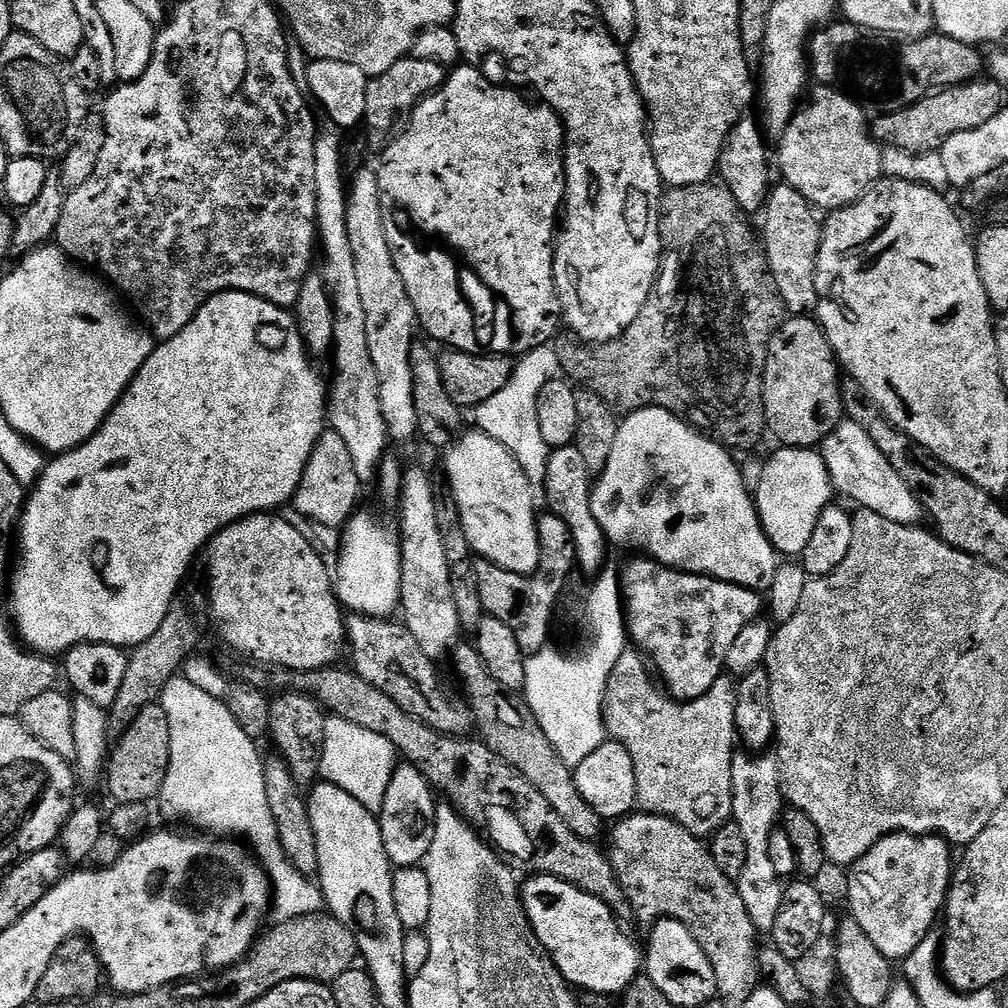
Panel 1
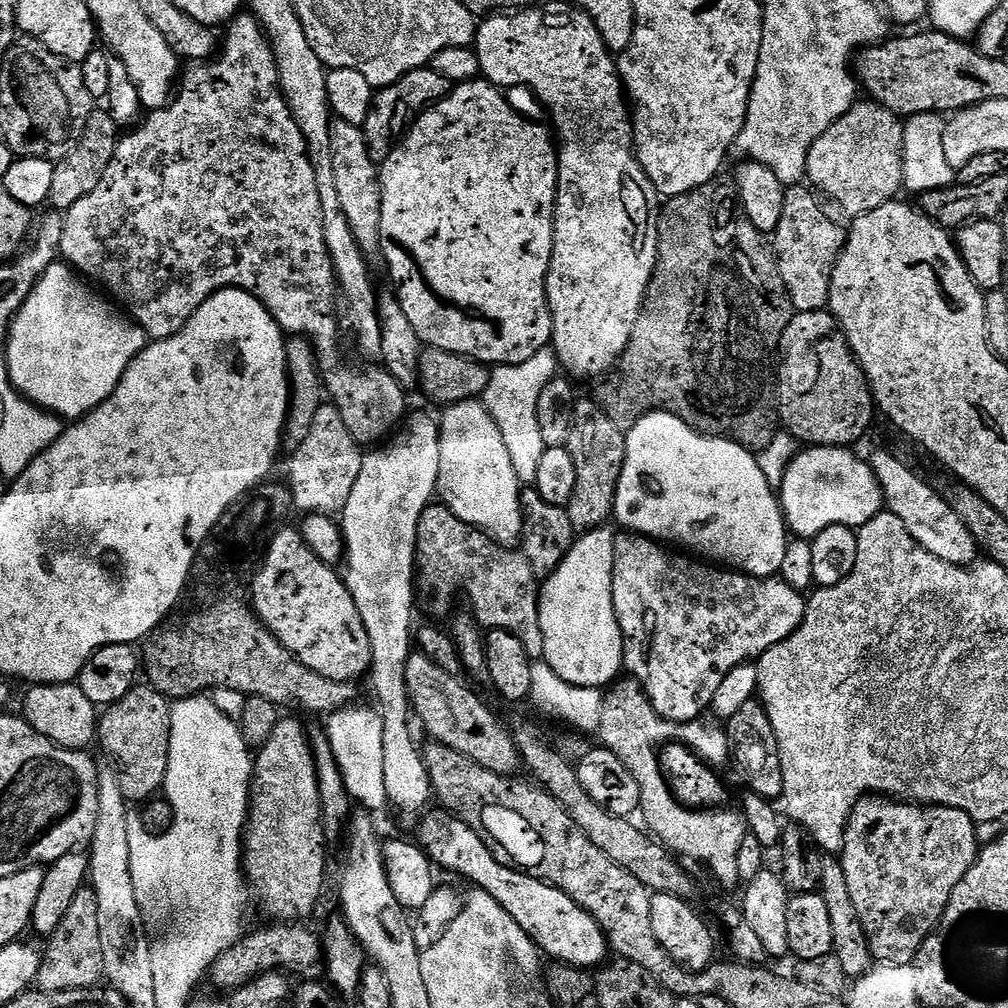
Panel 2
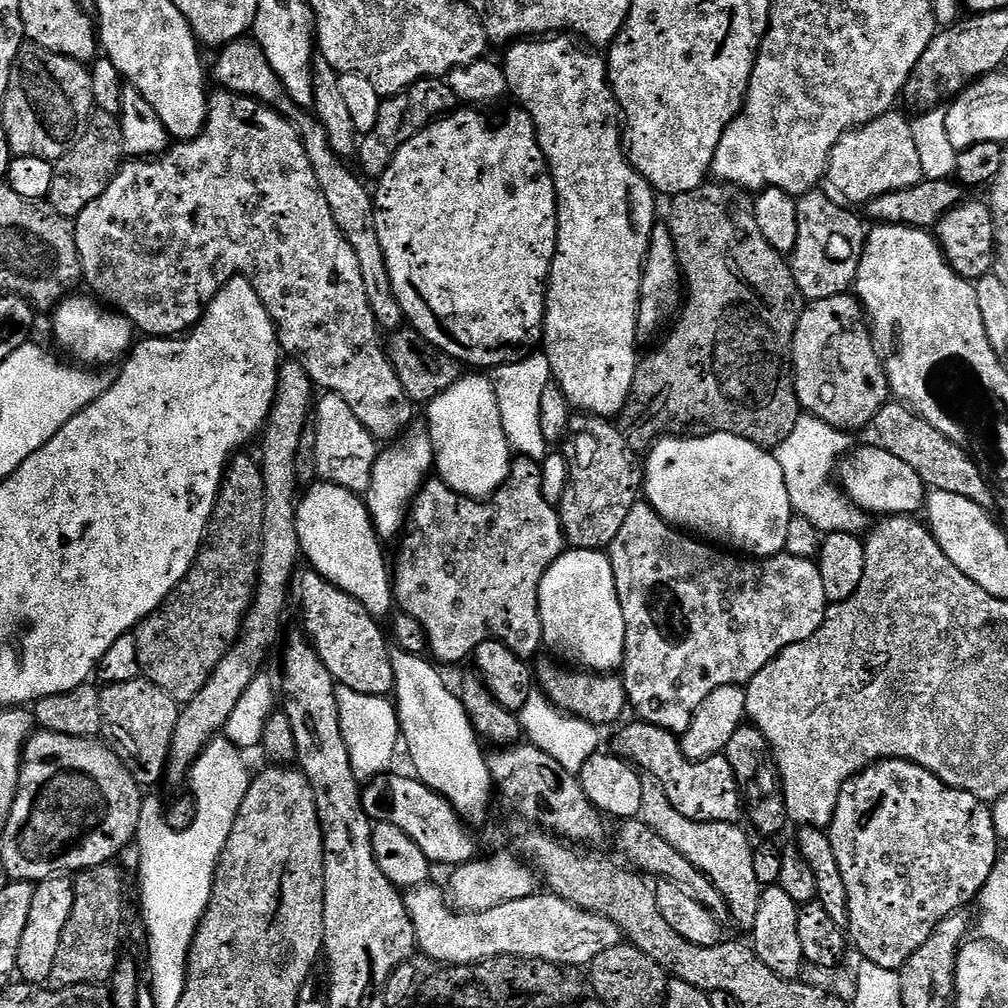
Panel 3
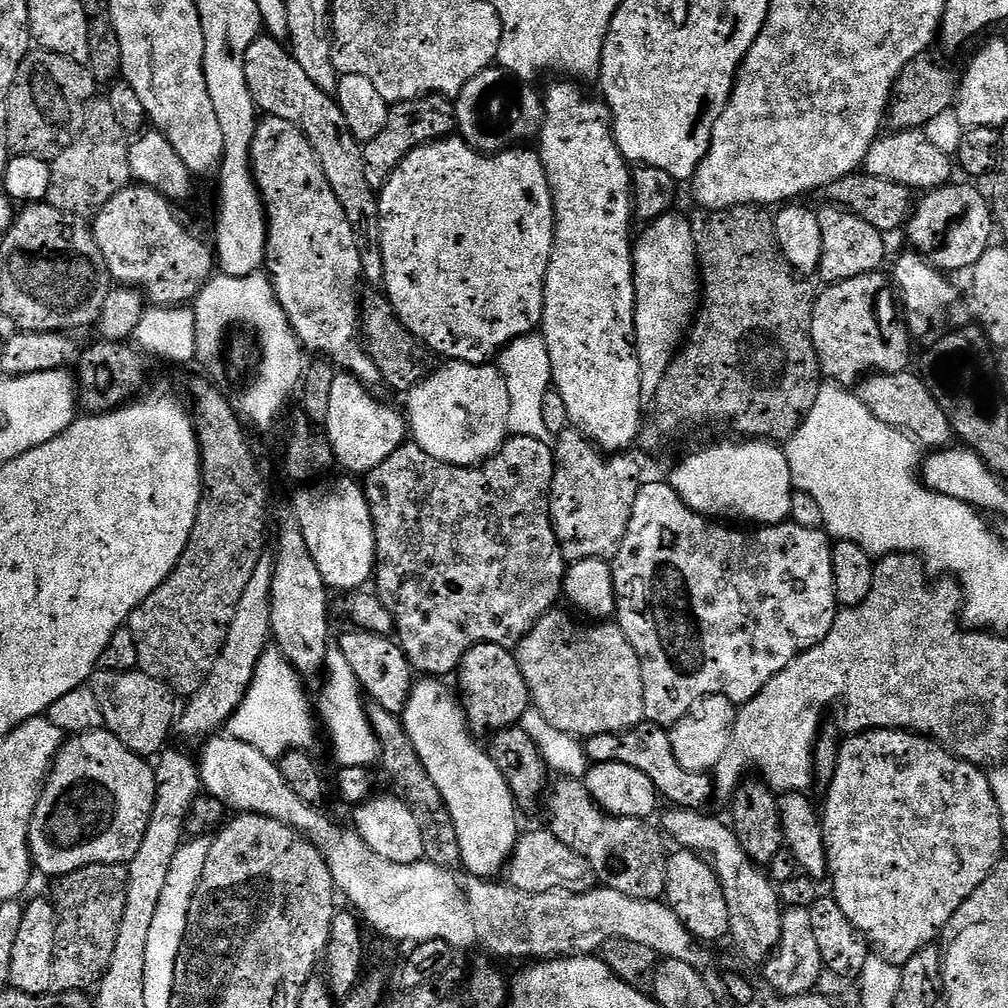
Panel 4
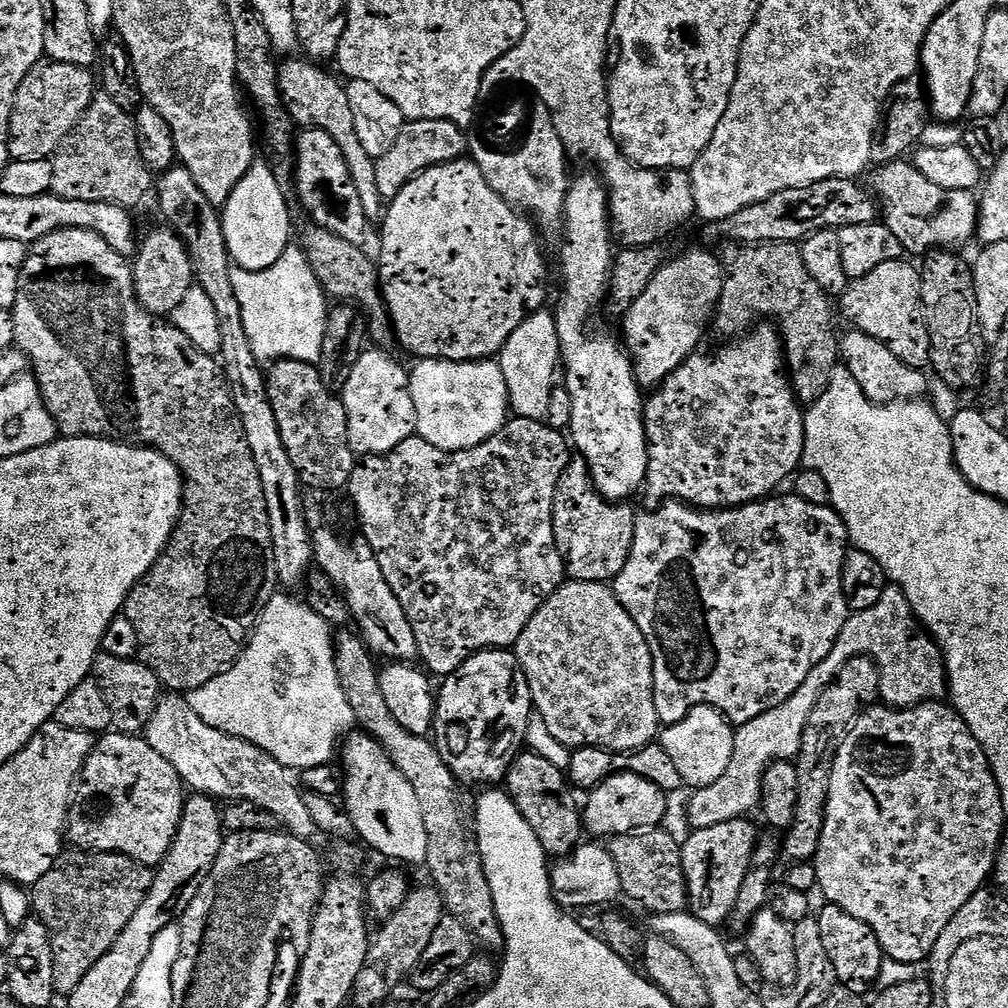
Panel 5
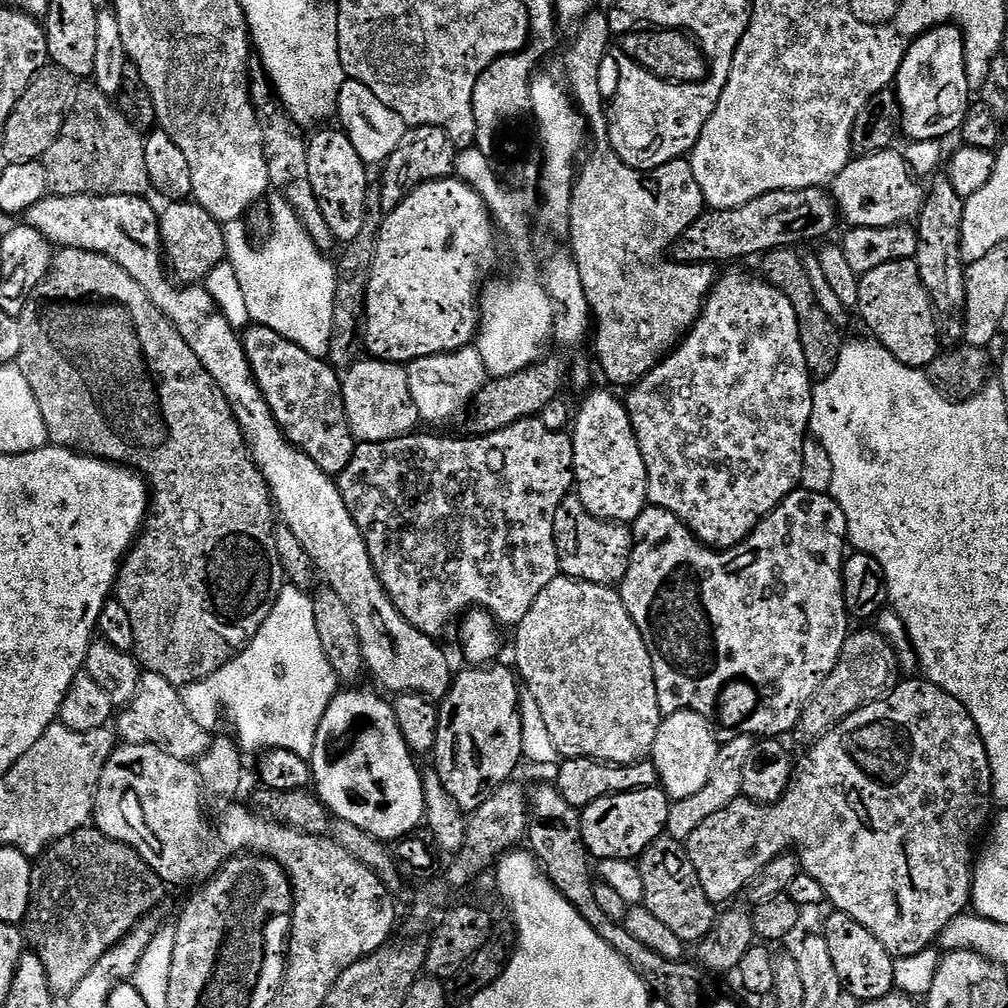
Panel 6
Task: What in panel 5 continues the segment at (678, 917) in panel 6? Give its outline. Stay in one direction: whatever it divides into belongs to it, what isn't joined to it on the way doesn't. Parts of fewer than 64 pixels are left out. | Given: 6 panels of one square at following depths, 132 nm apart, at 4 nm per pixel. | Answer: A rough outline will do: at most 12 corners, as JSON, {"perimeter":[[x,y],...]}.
{"perimeter":[[614,836],[622,893],[648,914],[688,908],[681,841]]}

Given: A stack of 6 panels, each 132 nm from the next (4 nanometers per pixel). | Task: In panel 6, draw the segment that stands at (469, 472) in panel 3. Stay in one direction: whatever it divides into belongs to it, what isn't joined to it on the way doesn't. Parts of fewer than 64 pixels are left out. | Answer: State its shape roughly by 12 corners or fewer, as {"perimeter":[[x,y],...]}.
{"perimeter":[[474,346],[407,365],[432,424],[463,413],[486,379]]}

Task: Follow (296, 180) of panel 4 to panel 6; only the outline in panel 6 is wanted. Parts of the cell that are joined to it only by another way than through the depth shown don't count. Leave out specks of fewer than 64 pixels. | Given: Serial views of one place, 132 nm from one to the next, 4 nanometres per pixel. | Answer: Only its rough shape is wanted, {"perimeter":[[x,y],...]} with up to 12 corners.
{"perimeter":[[342,130],[308,140],[310,186],[337,241],[358,238],[369,165]]}

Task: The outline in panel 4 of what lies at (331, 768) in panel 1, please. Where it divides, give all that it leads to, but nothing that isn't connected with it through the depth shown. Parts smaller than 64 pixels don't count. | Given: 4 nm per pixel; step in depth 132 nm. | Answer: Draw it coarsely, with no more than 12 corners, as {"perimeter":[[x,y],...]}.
{"perimeter":[[329,647],[320,716],[337,765],[368,768],[380,744],[365,697]]}

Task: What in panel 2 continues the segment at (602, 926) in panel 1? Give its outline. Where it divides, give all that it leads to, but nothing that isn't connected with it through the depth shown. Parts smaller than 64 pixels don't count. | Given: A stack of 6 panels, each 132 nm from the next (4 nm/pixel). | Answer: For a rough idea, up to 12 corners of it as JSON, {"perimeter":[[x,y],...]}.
{"perimeter":[[429,811],[437,869],[494,897],[545,957],[605,963],[604,931],[546,880],[502,866],[473,828]]}

